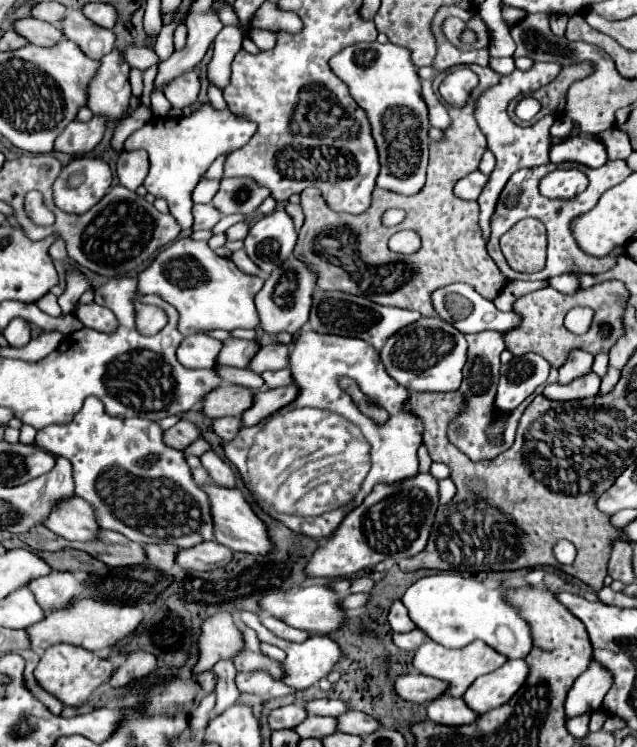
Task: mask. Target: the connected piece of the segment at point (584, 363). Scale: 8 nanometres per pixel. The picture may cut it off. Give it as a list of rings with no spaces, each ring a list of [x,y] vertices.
[[[582,349],[570,351],[566,363],[558,369],[558,373],[560,373],[558,381],[560,381],[560,383],[568,383],[568,381],[572,381],[572,379],[588,373],[590,367],[592,367],[592,361],[594,361],[594,355],[582,351]]]

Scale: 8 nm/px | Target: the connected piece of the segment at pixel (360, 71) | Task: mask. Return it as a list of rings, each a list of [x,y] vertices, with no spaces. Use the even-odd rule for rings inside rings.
[[[356,43],[344,47],[328,61],[332,73],[348,85],[356,105],[364,109],[376,149],[380,155],[380,175],[376,185],[400,195],[416,195],[426,183],[428,165],[428,111],[420,95],[420,79],[404,47],[386,43]]]

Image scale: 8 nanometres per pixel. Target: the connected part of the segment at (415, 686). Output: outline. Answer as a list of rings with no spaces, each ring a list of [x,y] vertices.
[[[406,673],[398,675],[394,681],[396,693],[412,703],[428,703],[434,697],[440,697],[448,685],[444,681],[420,675],[420,673]]]

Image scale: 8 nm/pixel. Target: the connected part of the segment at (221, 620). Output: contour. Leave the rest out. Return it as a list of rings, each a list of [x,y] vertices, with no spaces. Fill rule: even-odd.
[[[214,613],[204,619],[198,635],[198,659],[192,673],[210,671],[216,661],[232,659],[236,649],[244,647],[242,633],[236,629],[234,619],[230,613]]]

